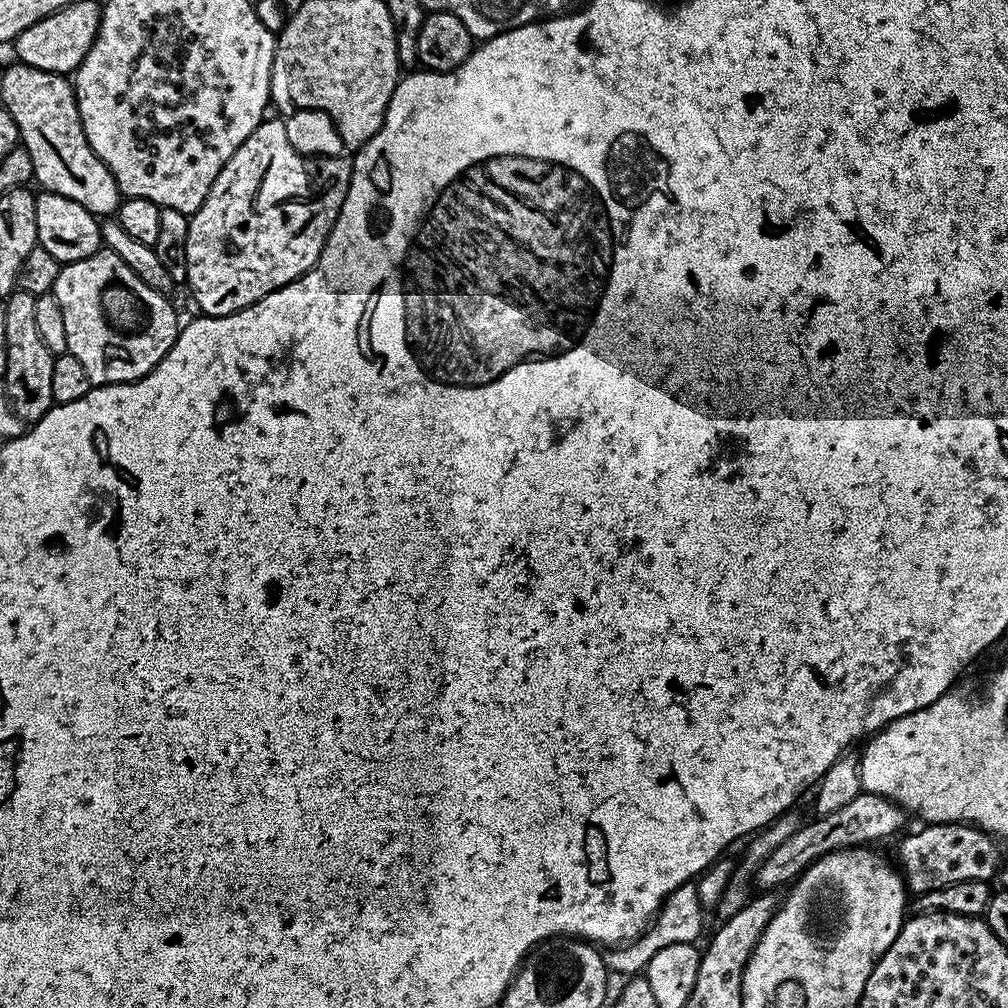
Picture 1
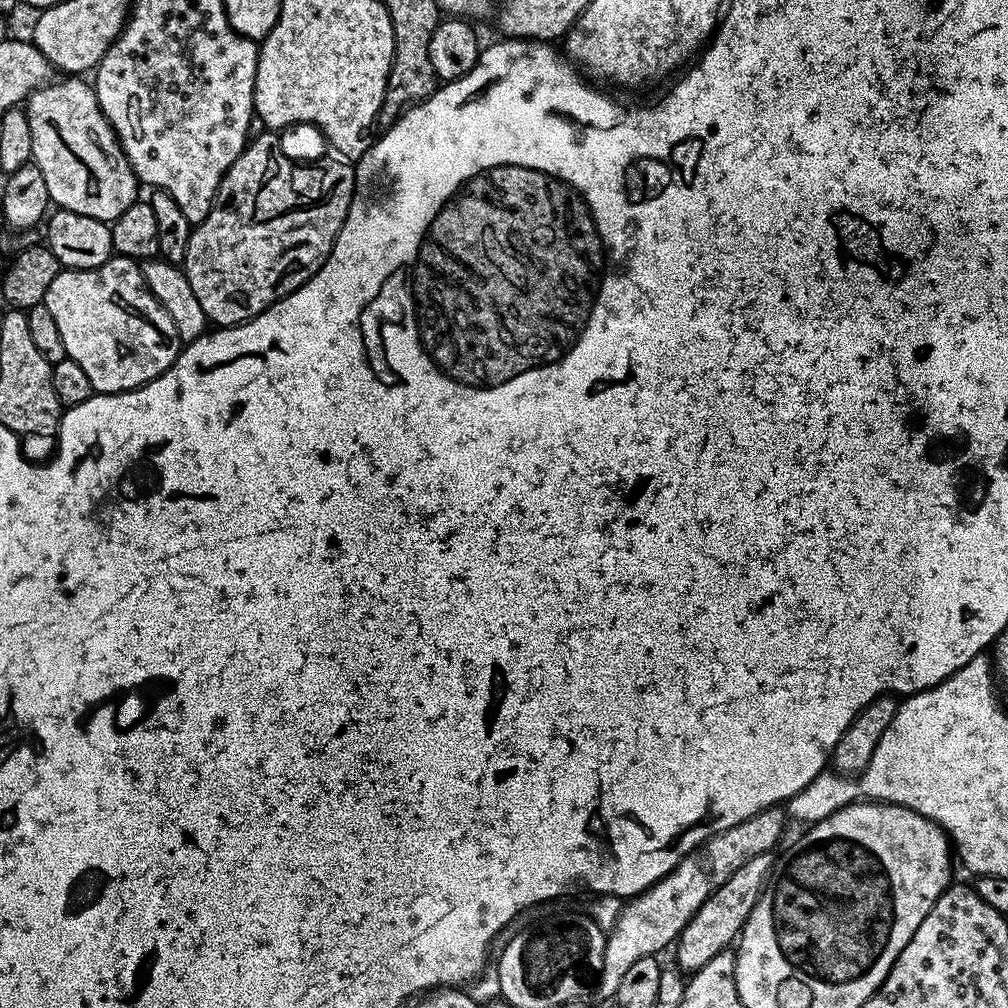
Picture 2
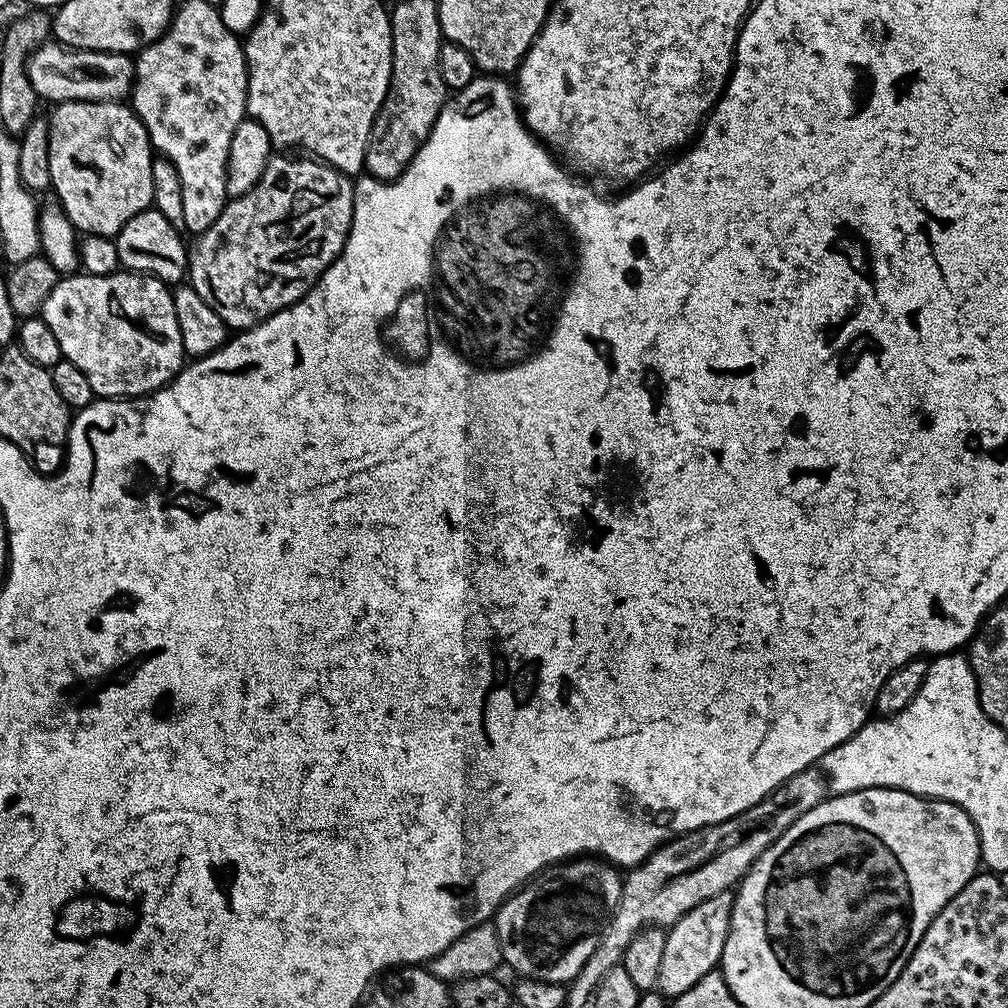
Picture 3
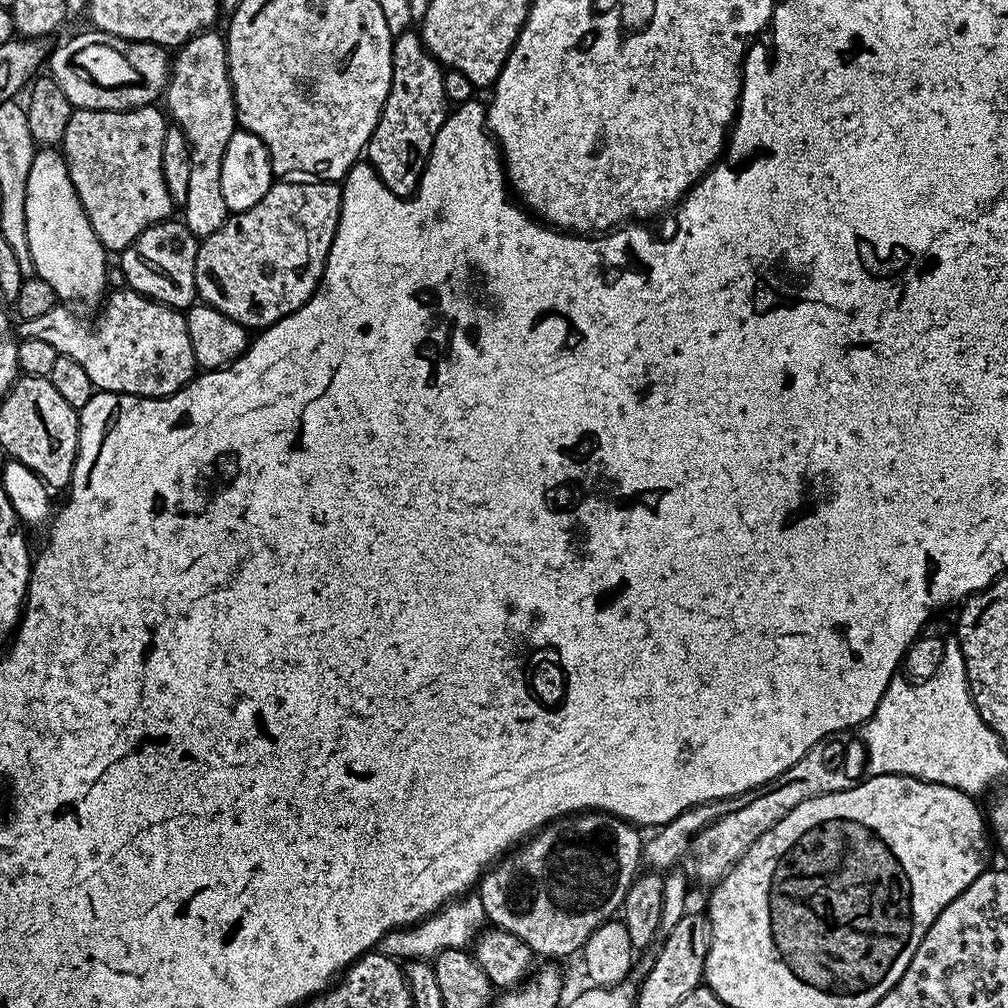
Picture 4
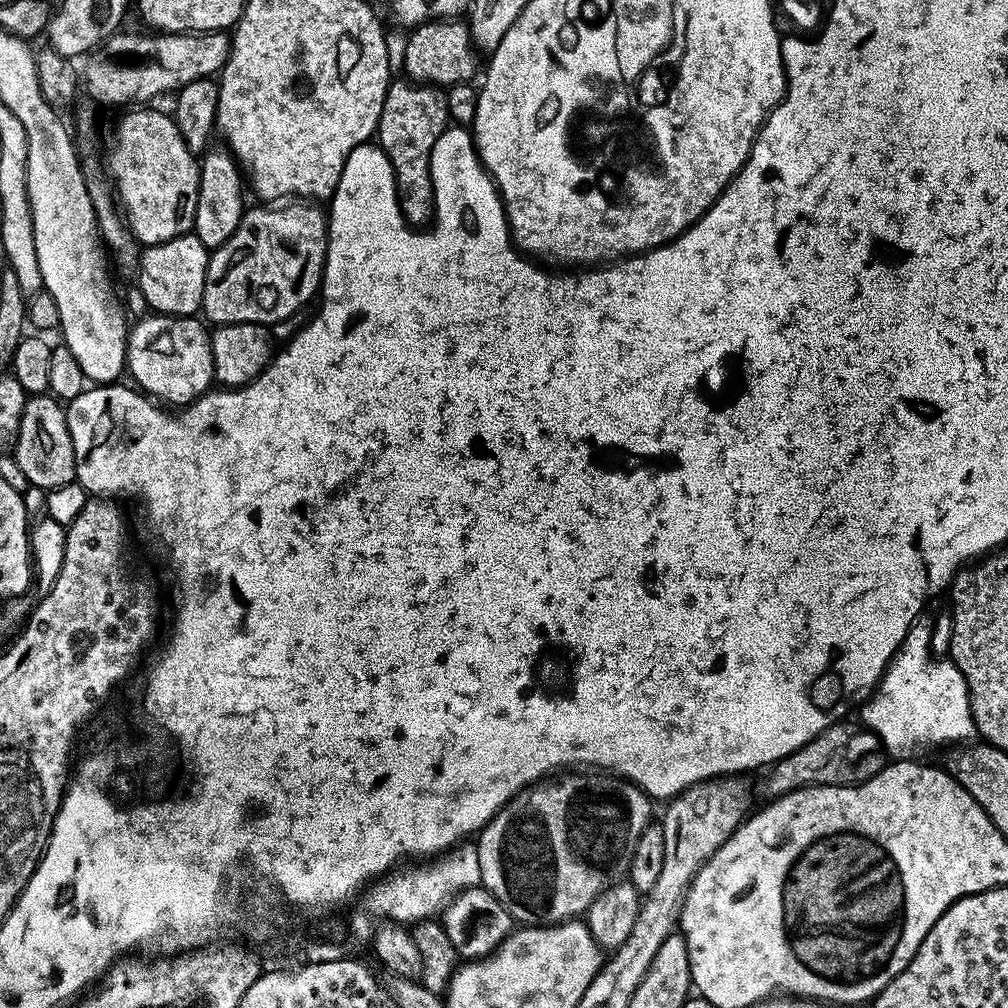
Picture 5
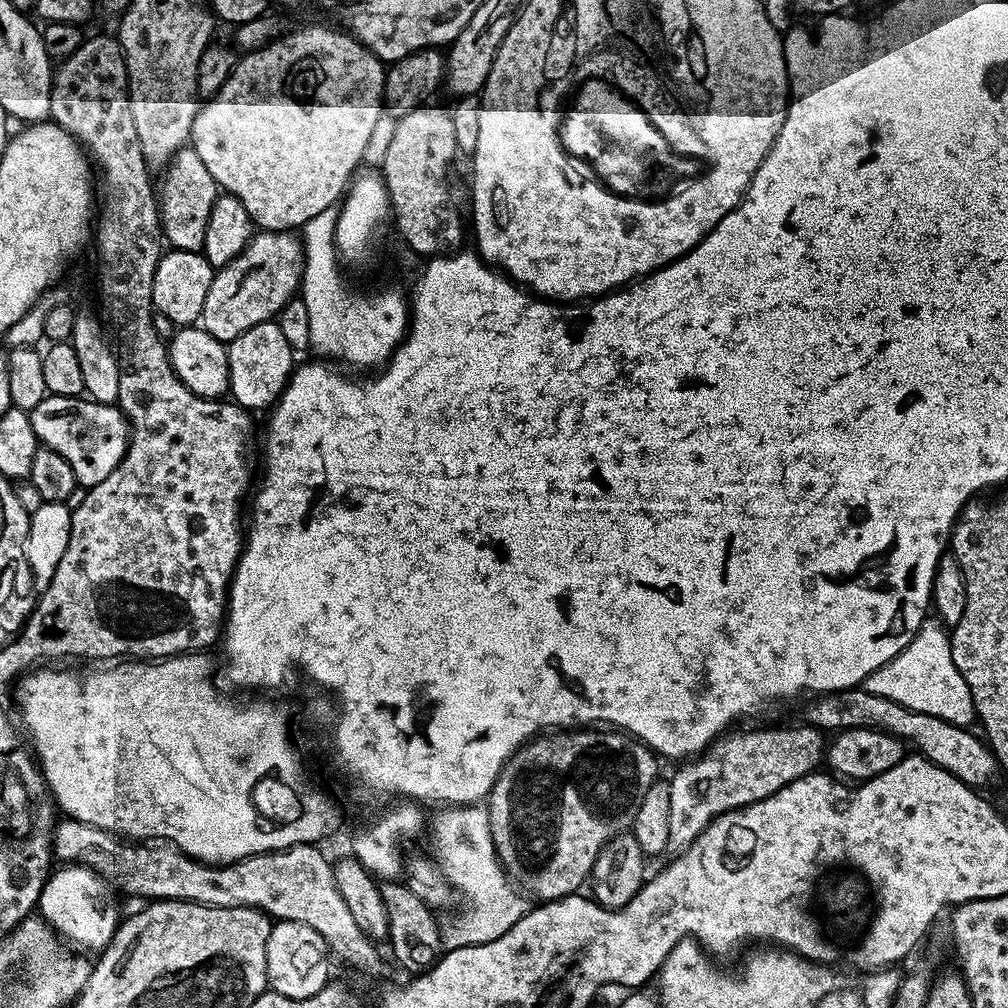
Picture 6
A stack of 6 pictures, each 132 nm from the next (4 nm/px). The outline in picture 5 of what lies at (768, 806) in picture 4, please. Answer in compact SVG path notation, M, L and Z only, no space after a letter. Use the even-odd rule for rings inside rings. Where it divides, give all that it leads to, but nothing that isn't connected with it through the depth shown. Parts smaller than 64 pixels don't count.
M848 722L832 724L822 734L806 742L806 746L771 765L767 769L768 777L764 780L764 792L768 798L775 798L794 792L797 788L815 788L817 784L862 784L877 776L885 763L886 753L876 733L867 730L859 732L851 728Z

